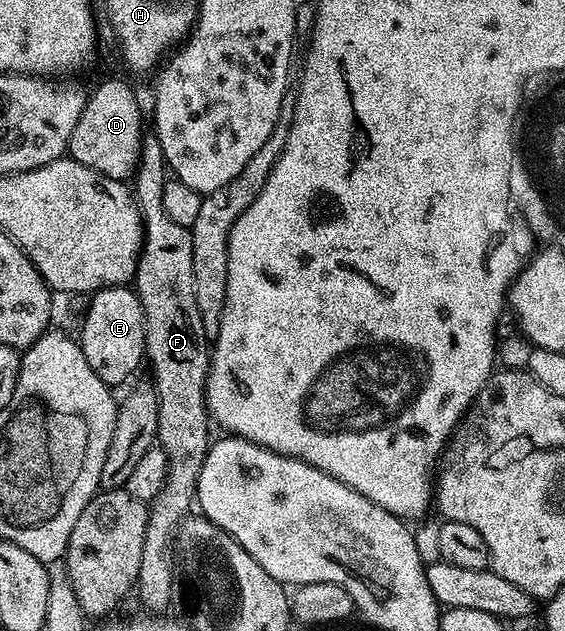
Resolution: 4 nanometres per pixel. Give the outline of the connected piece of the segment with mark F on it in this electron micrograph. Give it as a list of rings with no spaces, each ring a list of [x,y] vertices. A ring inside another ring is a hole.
[[[149,132],[141,139],[141,155],[137,160],[137,170],[131,179],[133,201],[141,213],[141,255],[137,257],[137,273],[135,289],[137,298],[143,308],[145,317],[145,352],[147,362],[153,365],[153,382],[158,404],[158,426],[156,441],[166,456],[169,457],[169,471],[165,477],[163,488],[154,496],[150,503],[147,532],[144,536],[143,556],[141,557],[140,576],[137,581],[137,593],[142,604],[153,614],[164,613],[168,605],[172,605],[174,560],[176,545],[173,536],[180,529],[186,517],[179,512],[179,502],[194,505],[197,497],[197,481],[203,468],[205,453],[210,448],[209,426],[211,415],[205,405],[205,381],[209,375],[209,359],[211,342],[205,333],[205,325],[199,312],[199,304],[195,300],[195,276],[193,275],[193,236],[188,226],[175,224],[167,211],[163,209],[163,188],[167,181],[165,153],[159,144],[156,133]]]

